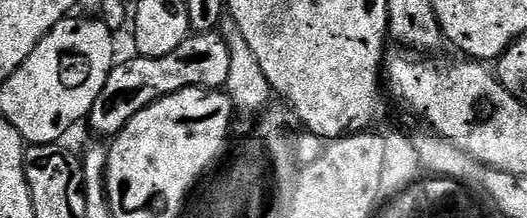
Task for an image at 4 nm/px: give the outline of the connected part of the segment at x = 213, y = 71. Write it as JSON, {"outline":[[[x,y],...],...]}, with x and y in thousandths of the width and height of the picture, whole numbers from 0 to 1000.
{"outline":[[[385,142],[361,156],[357,179],[332,225],[332,243],[317,243],[317,261],[271,271],[250,261],[239,289],[224,284],[214,330],[203,353],[203,390],[195,390],[195,427],[180,463],[165,532],[165,569],[184,619],[213,628],[226,615],[271,500],[279,500],[296,463],[324,427],[340,427],[357,399],[419,408],[429,394],[438,303],[438,243],[425,156],[412,142]]]}

